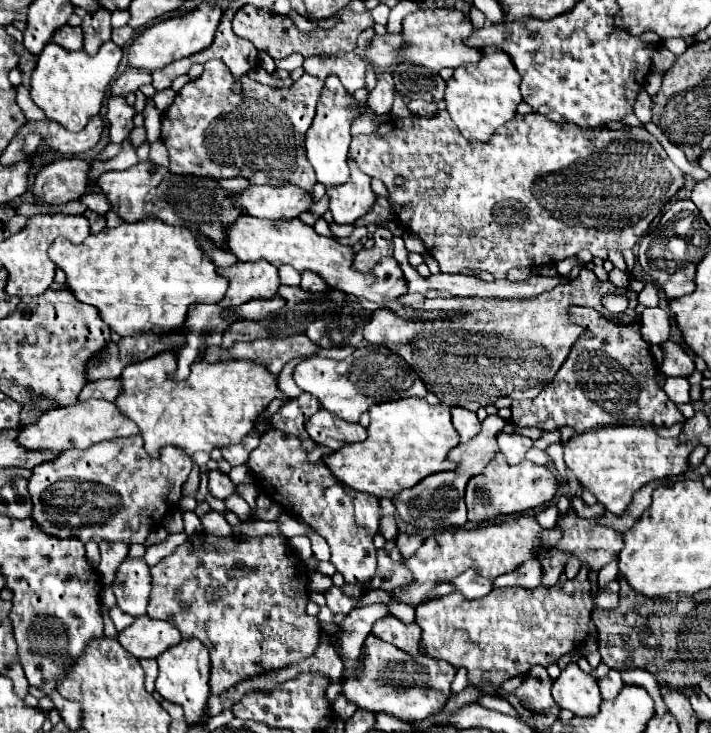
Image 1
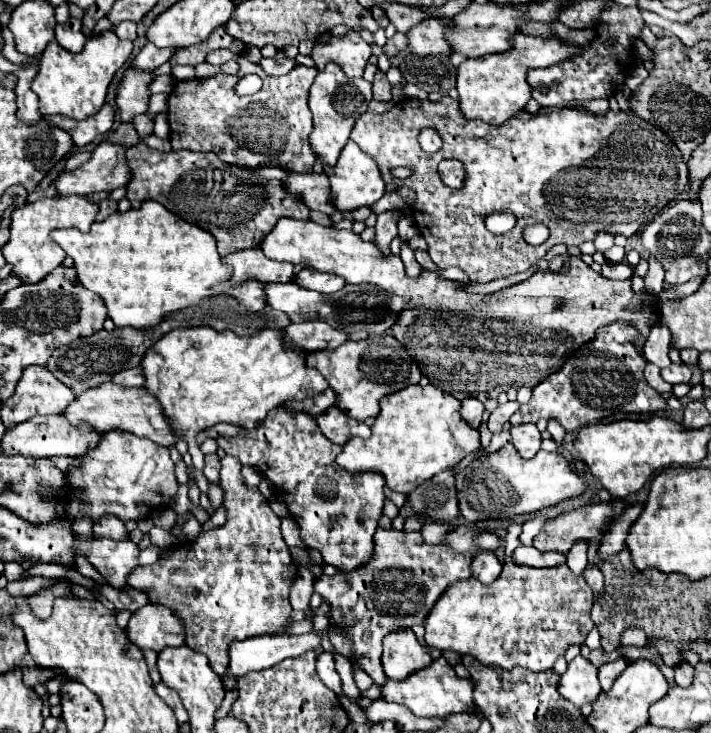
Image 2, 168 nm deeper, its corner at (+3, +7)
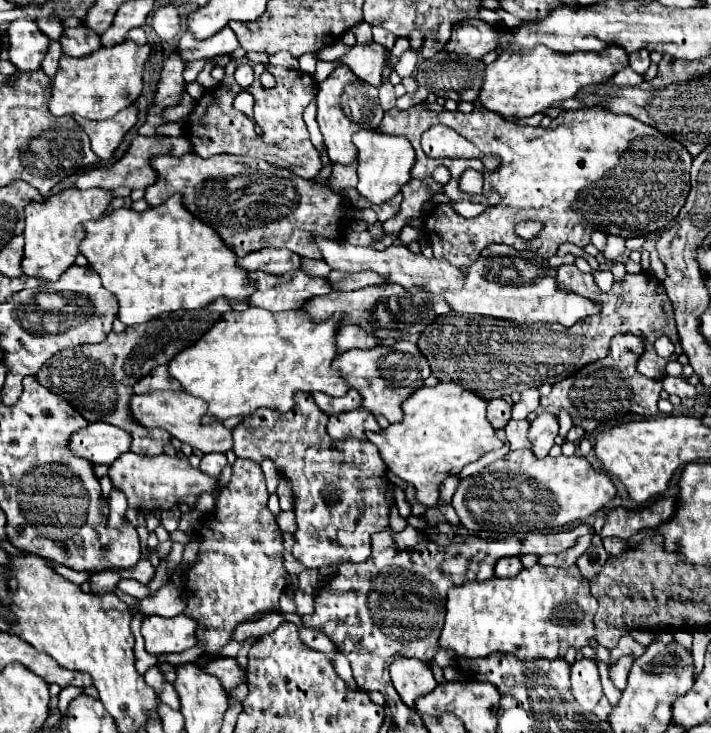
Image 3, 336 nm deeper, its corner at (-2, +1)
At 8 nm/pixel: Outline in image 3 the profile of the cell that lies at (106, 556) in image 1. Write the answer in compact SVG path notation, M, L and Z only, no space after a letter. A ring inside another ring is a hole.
M113 488L111 494L109 494L109 506L111 506L111 526L121 526L123 518L125 518L125 510L127 510L127 500L125 500L125 495L119 488Z

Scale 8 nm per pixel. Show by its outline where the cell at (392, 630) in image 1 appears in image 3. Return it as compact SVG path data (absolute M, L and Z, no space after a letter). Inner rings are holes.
M397 658L391 664L391 680L403 704L409 708L415 708L415 700L437 686L433 672L427 670L427 662L417 658Z

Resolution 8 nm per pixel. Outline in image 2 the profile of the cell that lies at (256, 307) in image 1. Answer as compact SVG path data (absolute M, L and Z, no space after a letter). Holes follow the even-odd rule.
M288 282L288 284L266 284L264 292L266 292L266 304L270 308L274 308L274 310L286 312L292 322L324 320L326 324L330 324L332 328L338 328L342 332L366 330L370 334L370 310L376 310L374 322L380 324L386 316L396 316L400 310L408 308L408 300L406 298L390 296L390 294L374 288L372 284L344 286L340 292L332 294L332 298L330 296L324 296L320 292L314 292L314 290L304 290L296 282ZM294 312L298 312L298 316L294 316Z

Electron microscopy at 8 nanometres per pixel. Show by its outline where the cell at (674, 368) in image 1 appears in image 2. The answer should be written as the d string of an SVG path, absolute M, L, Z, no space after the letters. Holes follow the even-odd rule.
M668 366L662 370L662 378L670 384L678 384L678 382L690 382L692 378L692 370L690 366Z

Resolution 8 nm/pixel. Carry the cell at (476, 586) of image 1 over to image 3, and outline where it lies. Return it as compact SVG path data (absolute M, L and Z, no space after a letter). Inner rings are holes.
M513 556L513 558L501 558L495 566L495 576L515 576L523 570L523 564L521 564L521 558L519 556Z

